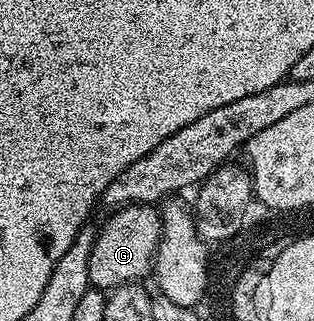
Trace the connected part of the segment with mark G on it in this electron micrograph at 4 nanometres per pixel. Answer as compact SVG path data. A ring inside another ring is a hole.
M127 204L124 208L114 209L108 216L111 217L103 225L101 223L98 225L93 250L89 254L89 285L92 289L110 290L122 284L142 281L144 279L142 276L152 271L155 251L159 248L162 217L158 207L150 204Z

